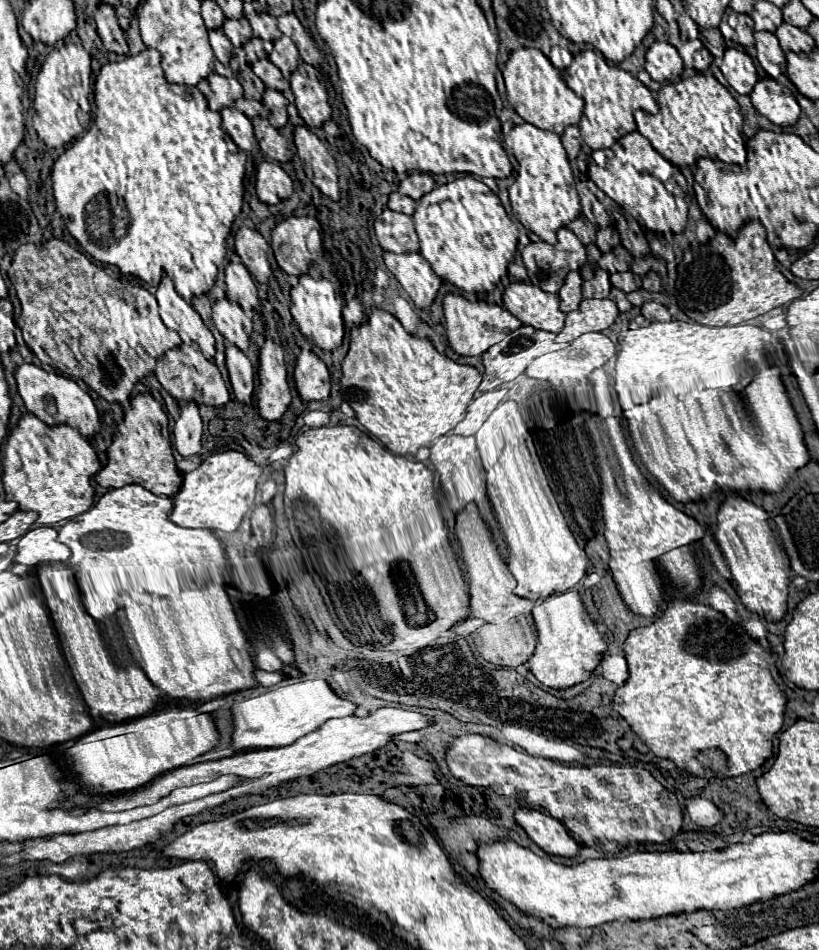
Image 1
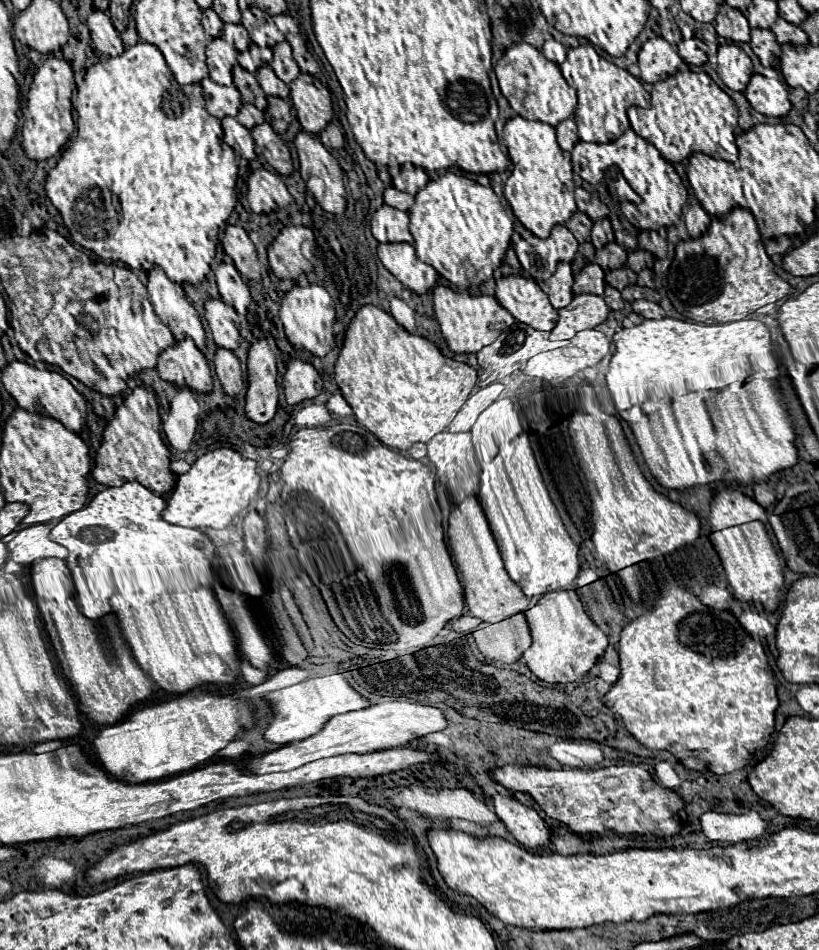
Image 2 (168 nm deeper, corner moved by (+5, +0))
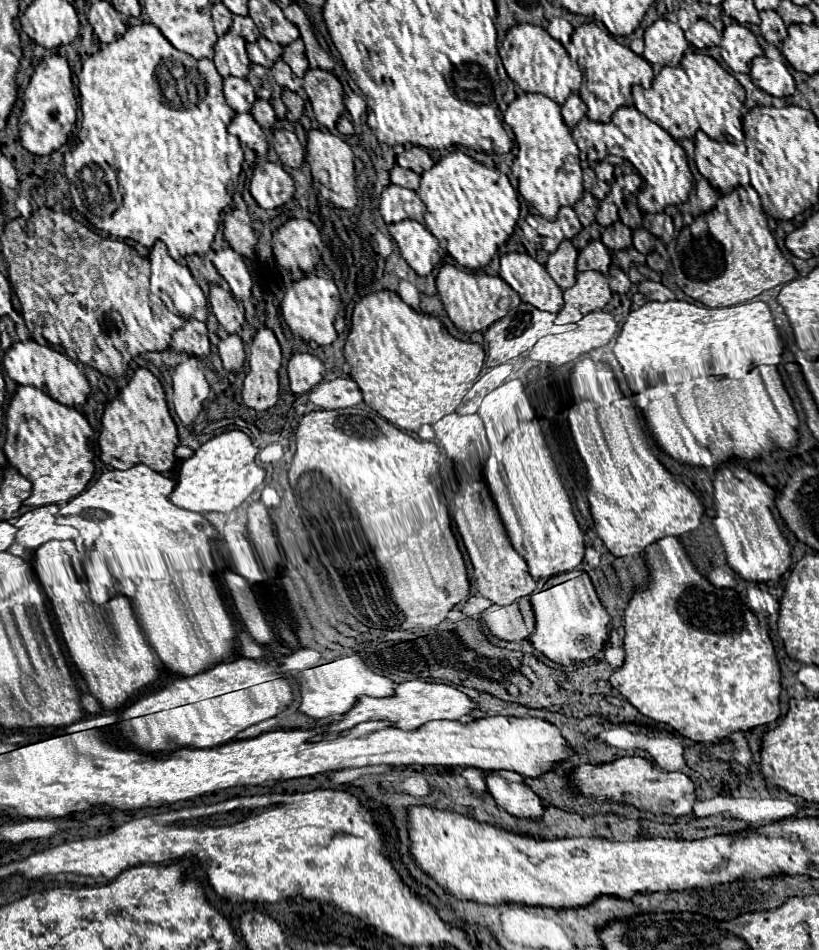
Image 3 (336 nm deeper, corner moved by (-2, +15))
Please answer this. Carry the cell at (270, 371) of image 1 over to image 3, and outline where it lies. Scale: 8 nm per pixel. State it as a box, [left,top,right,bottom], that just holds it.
[243,328,281,410]

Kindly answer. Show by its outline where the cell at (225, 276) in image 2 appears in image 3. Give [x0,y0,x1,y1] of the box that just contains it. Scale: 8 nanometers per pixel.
[213,248,253,304]

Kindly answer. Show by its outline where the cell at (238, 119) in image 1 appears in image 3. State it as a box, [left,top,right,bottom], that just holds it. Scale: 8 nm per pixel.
[229,112,267,156]

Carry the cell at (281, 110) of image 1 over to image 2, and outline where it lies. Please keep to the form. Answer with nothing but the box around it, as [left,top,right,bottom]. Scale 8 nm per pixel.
[264,97,290,133]

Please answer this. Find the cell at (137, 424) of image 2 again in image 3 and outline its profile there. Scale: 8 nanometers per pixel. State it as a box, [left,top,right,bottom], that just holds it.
[99,368,179,474]

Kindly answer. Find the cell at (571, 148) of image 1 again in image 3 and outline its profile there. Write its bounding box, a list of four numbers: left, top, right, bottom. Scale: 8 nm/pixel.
[561,94,587,128]

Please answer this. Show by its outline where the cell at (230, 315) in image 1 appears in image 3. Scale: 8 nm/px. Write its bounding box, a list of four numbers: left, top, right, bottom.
[209,284,245,334]

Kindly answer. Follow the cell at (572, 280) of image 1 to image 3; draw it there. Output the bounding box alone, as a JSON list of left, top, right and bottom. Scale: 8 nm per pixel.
[545,240,577,290]

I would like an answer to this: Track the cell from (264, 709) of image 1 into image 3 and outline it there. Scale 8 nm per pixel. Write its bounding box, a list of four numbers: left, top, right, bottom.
[295,656,395,720]

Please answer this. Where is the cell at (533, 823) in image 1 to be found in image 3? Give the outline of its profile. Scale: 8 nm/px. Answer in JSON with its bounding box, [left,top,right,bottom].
[485,774,543,820]

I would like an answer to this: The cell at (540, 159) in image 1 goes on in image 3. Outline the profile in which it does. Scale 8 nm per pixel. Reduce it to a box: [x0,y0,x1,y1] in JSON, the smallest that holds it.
[503,94,583,220]

